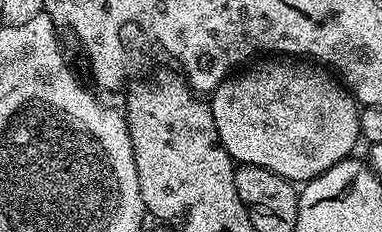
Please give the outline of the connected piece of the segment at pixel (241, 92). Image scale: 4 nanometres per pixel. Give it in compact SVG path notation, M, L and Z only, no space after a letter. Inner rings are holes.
M295 58L268 60L271 60L268 64L259 64L256 68L248 67L243 70L248 72L240 71L238 74L228 75L227 79L210 93L209 103L219 142L225 146L236 165L261 166L273 174L284 176L286 180L306 182L314 176L320 176L325 170L329 170L329 166L348 159L354 153L351 151L354 150L355 143L360 143L361 140L360 105L334 75L310 63L300 62Z

